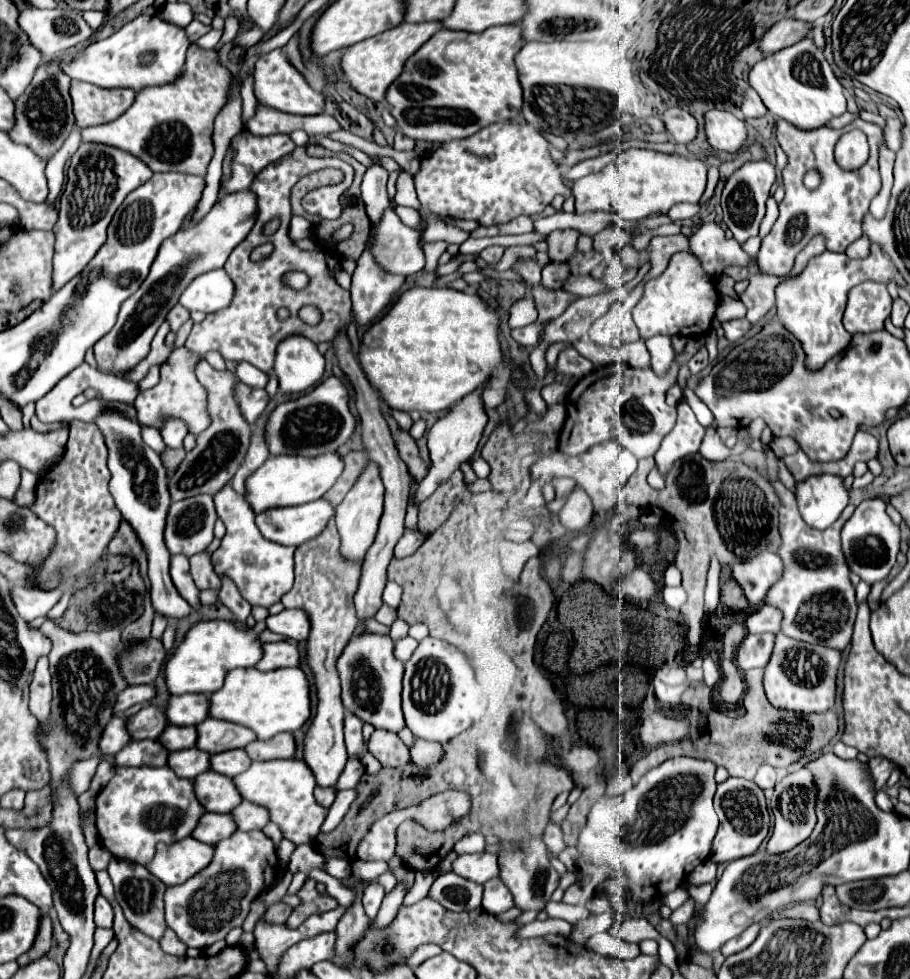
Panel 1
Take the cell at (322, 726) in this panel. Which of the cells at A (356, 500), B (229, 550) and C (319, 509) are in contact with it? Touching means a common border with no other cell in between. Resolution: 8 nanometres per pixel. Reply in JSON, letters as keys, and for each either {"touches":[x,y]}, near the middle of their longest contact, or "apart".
{"A":{"touches":[339,546]},"B":{"touches":[293,574]},"C":{"touches":[317,535]}}

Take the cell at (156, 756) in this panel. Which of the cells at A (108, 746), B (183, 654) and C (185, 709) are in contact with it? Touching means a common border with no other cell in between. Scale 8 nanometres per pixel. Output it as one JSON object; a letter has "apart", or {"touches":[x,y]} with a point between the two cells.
{"A":{"touches":[122,748]},"B":"apart","C":"apart"}

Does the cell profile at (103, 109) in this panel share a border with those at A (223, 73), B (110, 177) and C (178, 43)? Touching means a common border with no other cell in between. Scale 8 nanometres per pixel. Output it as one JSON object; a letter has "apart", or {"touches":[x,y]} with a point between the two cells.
{"A":{"touches":[113,119]},"B":"apart","C":{"touches":[104,87]}}

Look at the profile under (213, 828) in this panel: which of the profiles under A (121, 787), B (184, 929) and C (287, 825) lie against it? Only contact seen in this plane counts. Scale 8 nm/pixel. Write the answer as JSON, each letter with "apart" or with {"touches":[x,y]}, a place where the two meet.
{"A":{"touches":[197,825]},"B":{"touches":[225,837]},"C":"apart"}

